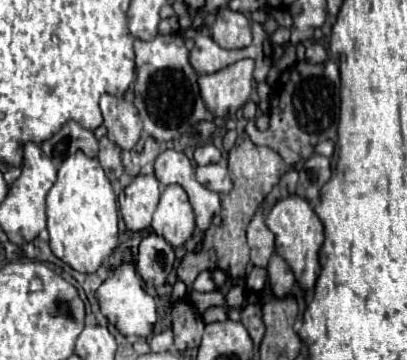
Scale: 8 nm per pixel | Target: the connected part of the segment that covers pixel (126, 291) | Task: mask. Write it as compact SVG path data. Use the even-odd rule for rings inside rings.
M129 250L125 254L125 258L123 258L123 264L113 270L113 278L107 278L97 288L97 300L99 300L103 316L109 320L109 324L113 324L119 330L119 334L139 336L139 338L151 336L153 324L157 322L157 304L155 304L153 296L149 296L143 290L141 276L135 270L135 264L133 264L133 258L131 258Z

